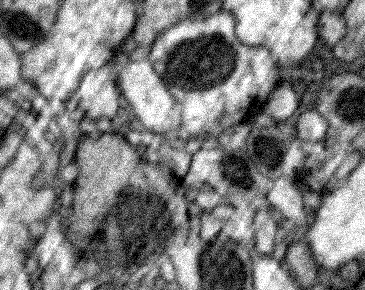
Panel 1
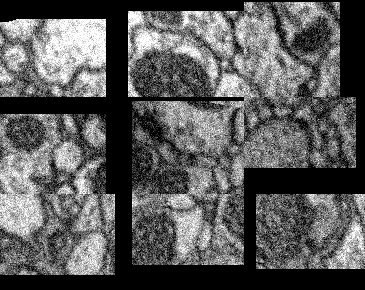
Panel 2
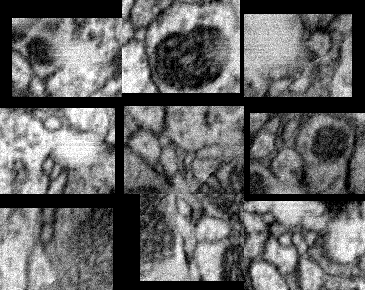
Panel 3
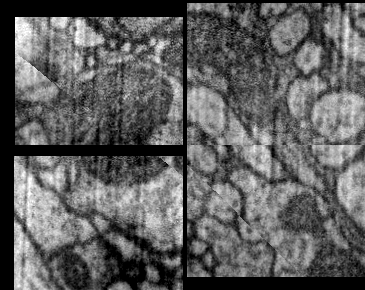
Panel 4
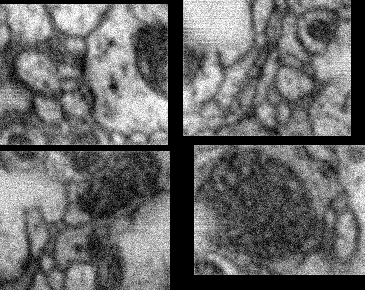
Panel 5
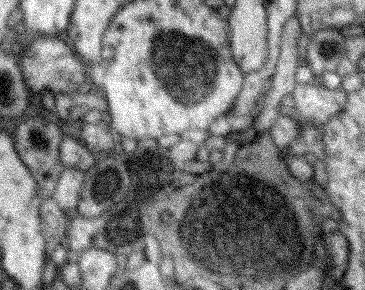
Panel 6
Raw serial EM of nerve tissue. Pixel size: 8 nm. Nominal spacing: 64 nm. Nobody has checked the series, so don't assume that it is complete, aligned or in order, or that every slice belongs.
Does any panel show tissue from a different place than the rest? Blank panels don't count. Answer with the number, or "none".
4

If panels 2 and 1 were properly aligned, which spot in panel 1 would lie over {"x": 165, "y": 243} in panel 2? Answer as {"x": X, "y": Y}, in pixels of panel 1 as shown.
{"x": 209, "y": 276}

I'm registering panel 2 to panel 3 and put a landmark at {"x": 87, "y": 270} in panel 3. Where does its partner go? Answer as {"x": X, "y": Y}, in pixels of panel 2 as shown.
{"x": 280, "y": 226}

